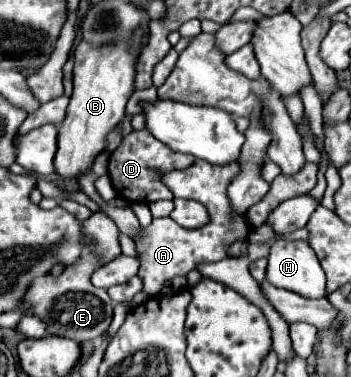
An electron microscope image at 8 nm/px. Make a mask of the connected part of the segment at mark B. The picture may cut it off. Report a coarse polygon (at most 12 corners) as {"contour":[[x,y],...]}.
{"contour":[[74,52],[56,174],[78,180],[106,150],[134,92],[138,52]]}

